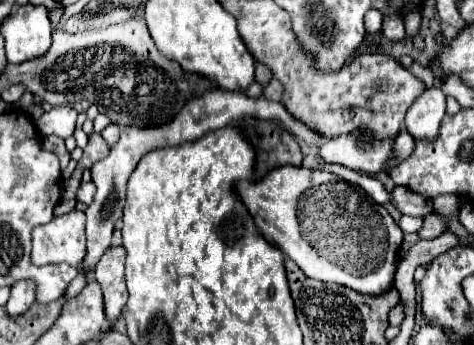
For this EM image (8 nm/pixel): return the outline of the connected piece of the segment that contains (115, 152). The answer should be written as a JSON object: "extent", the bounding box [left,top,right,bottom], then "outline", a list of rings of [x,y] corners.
{"extent":[83,89,327,269],"outline":[[[213,89],[207,91],[201,97],[191,99],[173,121],[169,121],[163,127],[155,127],[155,129],[137,129],[137,127],[125,127],[121,131],[119,141],[111,147],[109,157],[105,157],[103,161],[95,163],[91,167],[93,173],[93,183],[97,185],[97,193],[93,203],[87,207],[85,215],[87,215],[87,257],[83,261],[83,269],[95,269],[99,257],[105,253],[105,249],[110,247],[113,232],[115,230],[115,221],[121,217],[123,213],[123,205],[125,205],[125,187],[129,181],[129,175],[133,173],[133,169],[137,167],[137,163],[141,161],[143,155],[147,155],[149,151],[155,149],[163,149],[163,147],[175,147],[181,145],[185,141],[195,141],[199,137],[203,137],[209,131],[221,129],[225,125],[229,125],[233,119],[239,119],[243,115],[257,115],[257,117],[265,117],[265,119],[279,119],[293,135],[297,135],[301,141],[305,141],[309,147],[321,147],[327,139],[323,139],[317,131],[311,131],[311,127],[303,127],[303,123],[299,123],[297,119],[291,119],[291,115],[287,115],[283,103],[259,97],[259,99],[251,99],[247,95],[241,93],[227,93],[221,89]]]}

